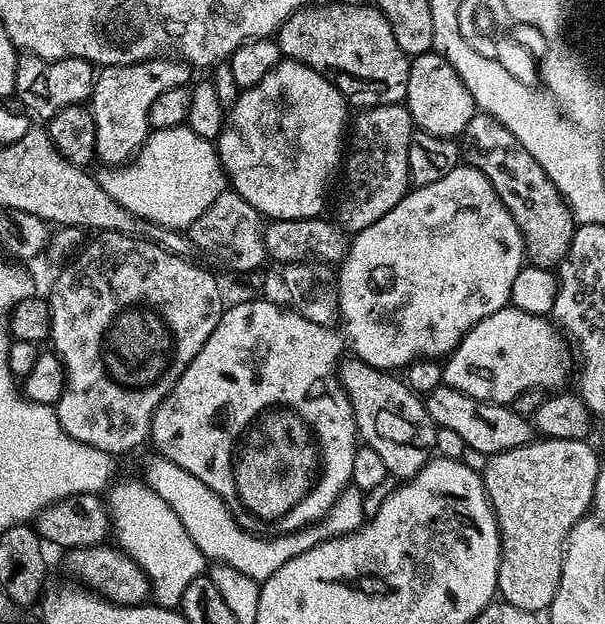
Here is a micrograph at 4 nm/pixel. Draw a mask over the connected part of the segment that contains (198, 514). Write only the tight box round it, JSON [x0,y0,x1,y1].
[142,454,366,581]

